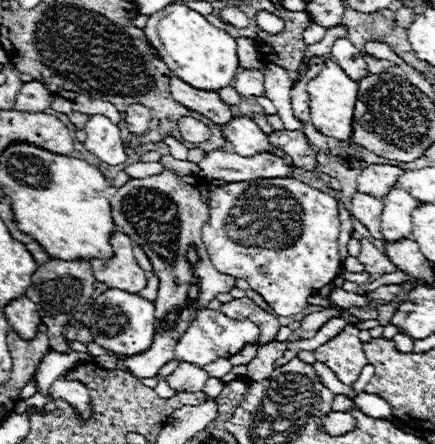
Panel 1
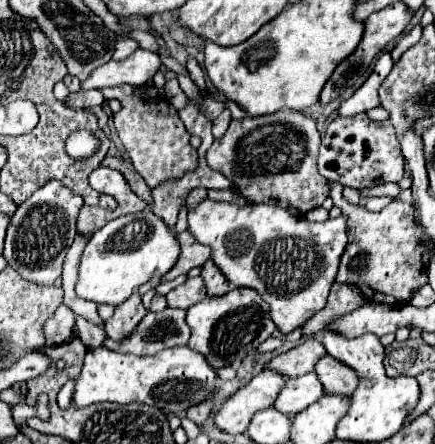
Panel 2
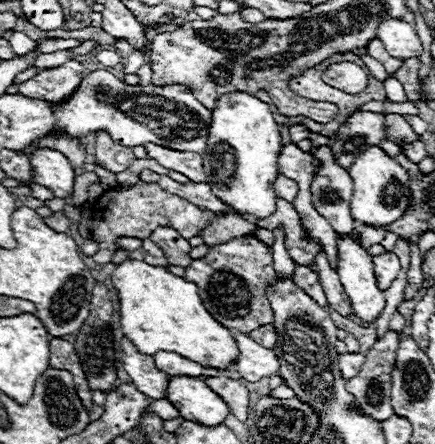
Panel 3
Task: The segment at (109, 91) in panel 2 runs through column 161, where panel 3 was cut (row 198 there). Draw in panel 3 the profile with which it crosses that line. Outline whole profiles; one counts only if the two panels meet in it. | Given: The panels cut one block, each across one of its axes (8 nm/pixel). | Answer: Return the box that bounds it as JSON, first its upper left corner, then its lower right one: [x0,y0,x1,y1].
[92,182,214,264]

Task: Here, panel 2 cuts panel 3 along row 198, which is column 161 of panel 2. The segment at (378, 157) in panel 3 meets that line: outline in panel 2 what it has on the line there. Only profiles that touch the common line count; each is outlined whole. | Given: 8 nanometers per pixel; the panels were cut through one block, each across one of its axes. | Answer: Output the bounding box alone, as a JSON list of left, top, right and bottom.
[72,346,216,414]

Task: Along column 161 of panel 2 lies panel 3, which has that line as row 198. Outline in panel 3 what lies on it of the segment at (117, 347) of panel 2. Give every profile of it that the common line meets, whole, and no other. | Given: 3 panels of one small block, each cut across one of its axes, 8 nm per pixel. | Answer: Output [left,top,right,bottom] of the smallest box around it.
[312,146,354,236]

